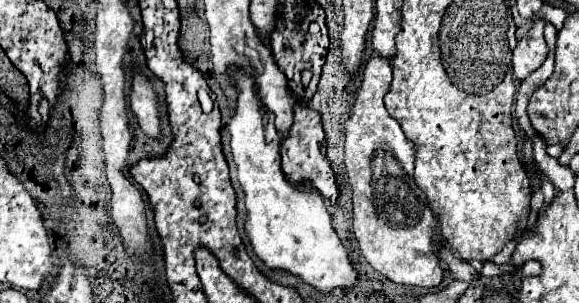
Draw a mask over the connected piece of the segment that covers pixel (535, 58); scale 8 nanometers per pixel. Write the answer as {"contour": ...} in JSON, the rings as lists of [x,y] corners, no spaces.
{"contour":[[[538,19],[534,23],[534,27],[528,31],[528,35],[518,41],[518,45],[512,53],[514,75],[520,81],[526,79],[532,71],[536,71],[548,55],[548,47],[546,47],[546,41],[544,41],[545,24],[544,19]]]}

